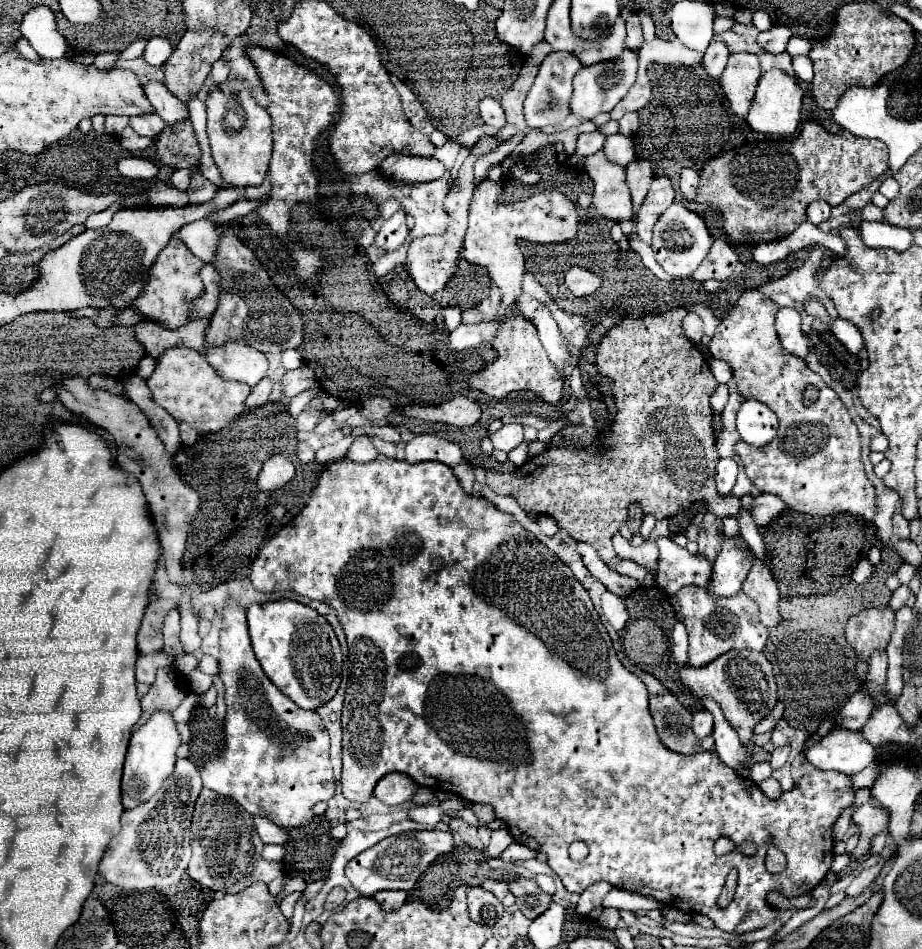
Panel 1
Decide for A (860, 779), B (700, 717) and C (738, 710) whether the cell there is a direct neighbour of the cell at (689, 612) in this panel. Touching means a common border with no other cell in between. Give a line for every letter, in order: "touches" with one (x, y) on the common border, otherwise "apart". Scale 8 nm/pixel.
A: apart
B: apart
C: touches (723, 654)

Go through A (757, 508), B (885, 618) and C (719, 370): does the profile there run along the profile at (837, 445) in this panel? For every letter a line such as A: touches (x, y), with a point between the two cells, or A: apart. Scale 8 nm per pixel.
A: touches (778, 496)
B: apart
C: touches (724, 362)

